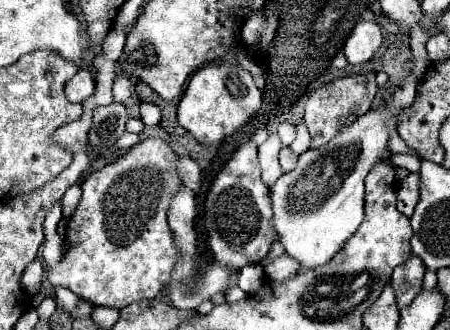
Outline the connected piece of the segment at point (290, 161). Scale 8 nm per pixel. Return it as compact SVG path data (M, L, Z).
M288 147L282 149L280 153L280 167L282 167L282 173L290 173L298 163L298 157L294 157L294 153L290 153Z

